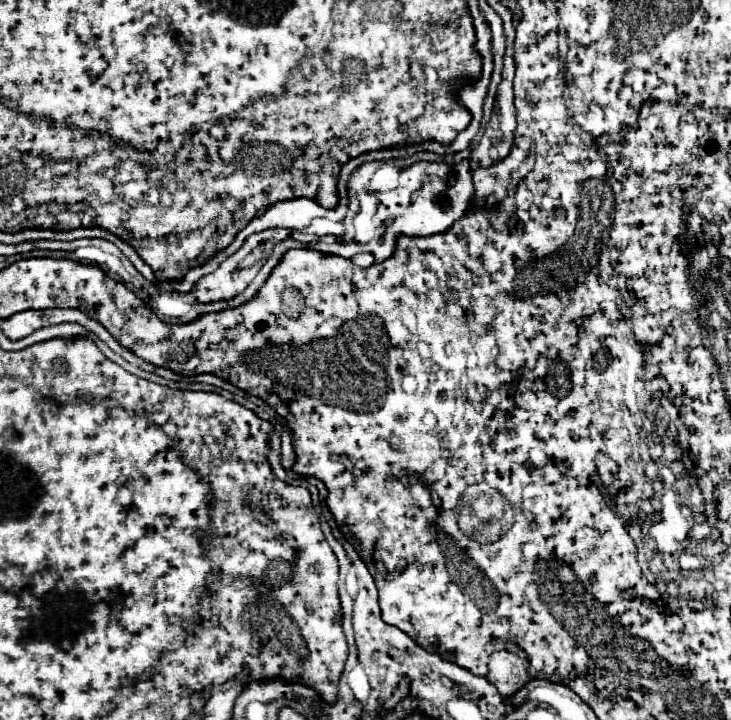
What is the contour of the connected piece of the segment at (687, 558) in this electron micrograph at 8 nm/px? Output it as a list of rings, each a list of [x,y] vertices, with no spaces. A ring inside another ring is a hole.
[[[680,555],[680,567],[684,571],[692,571],[692,569],[698,569],[700,571],[701,561],[706,561],[704,555]]]

